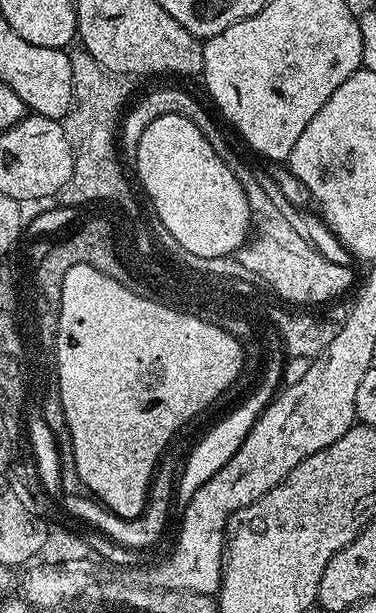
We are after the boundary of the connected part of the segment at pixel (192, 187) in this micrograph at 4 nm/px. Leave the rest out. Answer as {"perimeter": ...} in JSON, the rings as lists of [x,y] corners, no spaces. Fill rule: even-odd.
{"perimeter":[[[177,114],[158,116],[142,132],[134,161],[136,174],[156,209],[155,217],[186,252],[226,258],[244,245],[252,224],[246,192],[193,122]]]}

